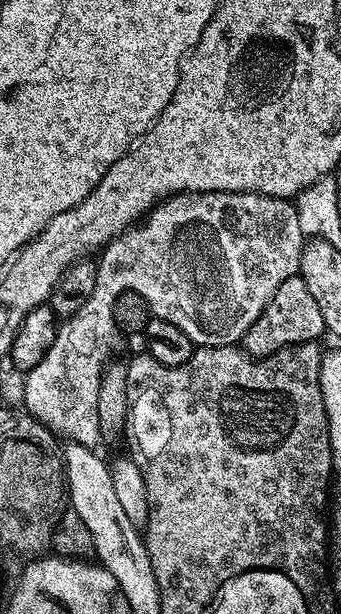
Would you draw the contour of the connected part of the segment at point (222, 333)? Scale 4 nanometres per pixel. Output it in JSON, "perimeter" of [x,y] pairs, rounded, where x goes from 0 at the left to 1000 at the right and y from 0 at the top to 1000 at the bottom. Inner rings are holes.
{"perimeter":[[[669,309],[507,316],[499,322],[475,324],[413,363],[361,376],[317,401],[302,402],[284,420],[279,436],[284,463],[273,463],[273,484],[302,485],[302,498],[337,498],[343,482],[355,482],[355,476],[399,472],[405,479],[425,482],[452,516],[484,521],[496,528],[519,528],[519,534],[531,534],[543,541],[543,547],[554,547],[554,554],[572,559],[575,565],[672,564],[680,562],[680,557],[710,552],[713,542],[736,533],[742,521],[754,521],[754,515],[765,515],[777,495],[789,495],[789,489],[801,489],[812,469],[824,469],[824,463],[836,463],[836,456],[874,448],[891,393],[894,383],[880,368],[868,339],[850,324],[792,321],[783,316],[672,313]]]}

